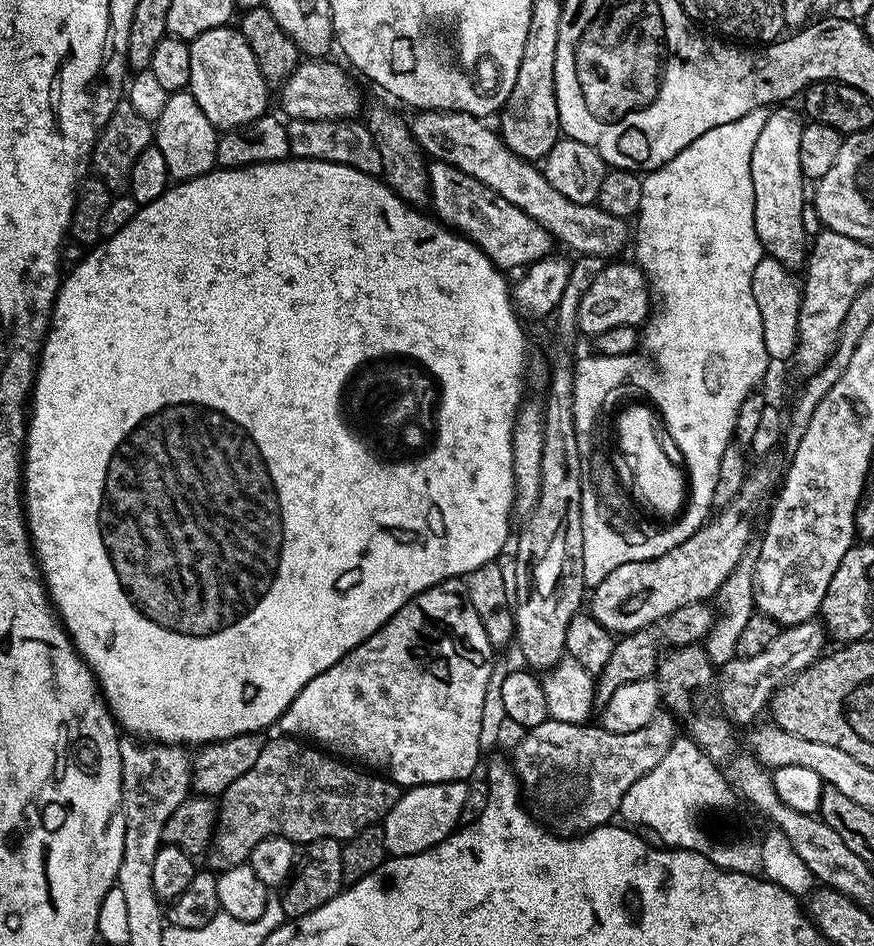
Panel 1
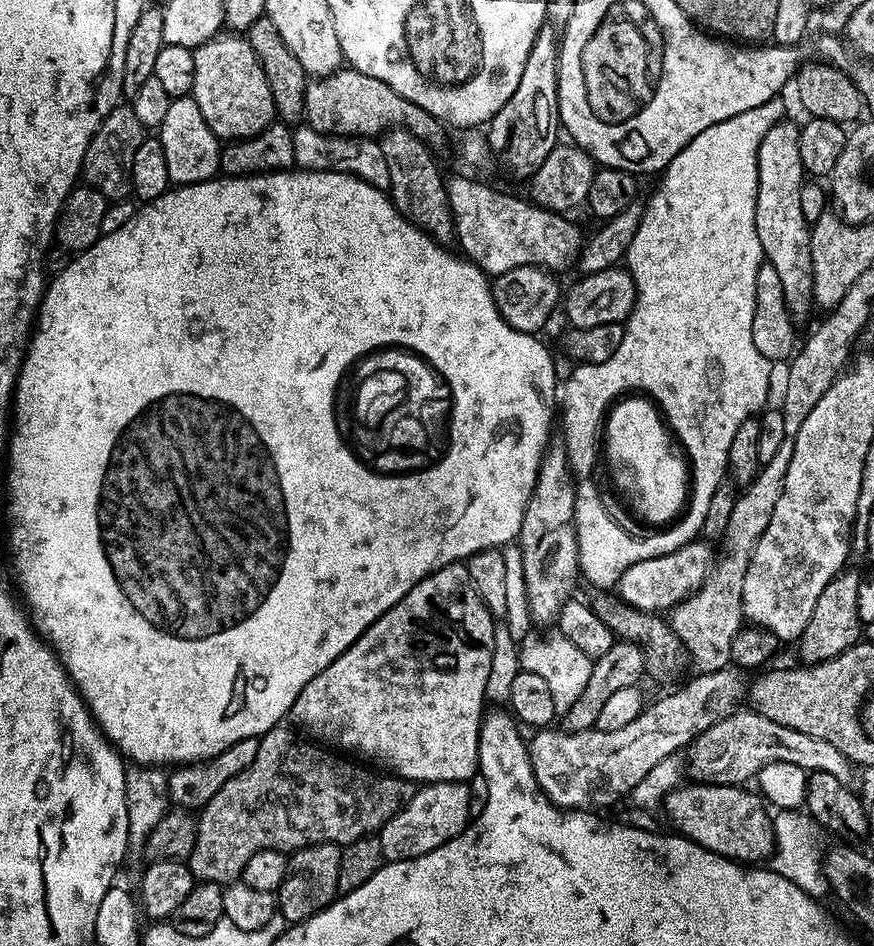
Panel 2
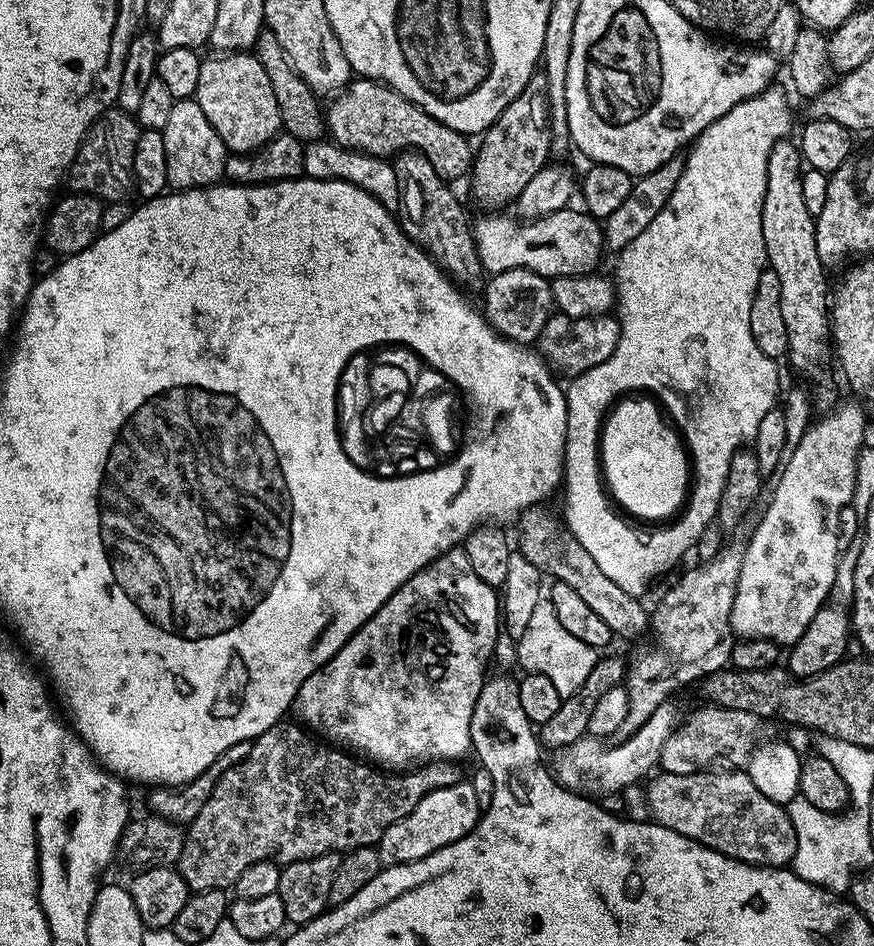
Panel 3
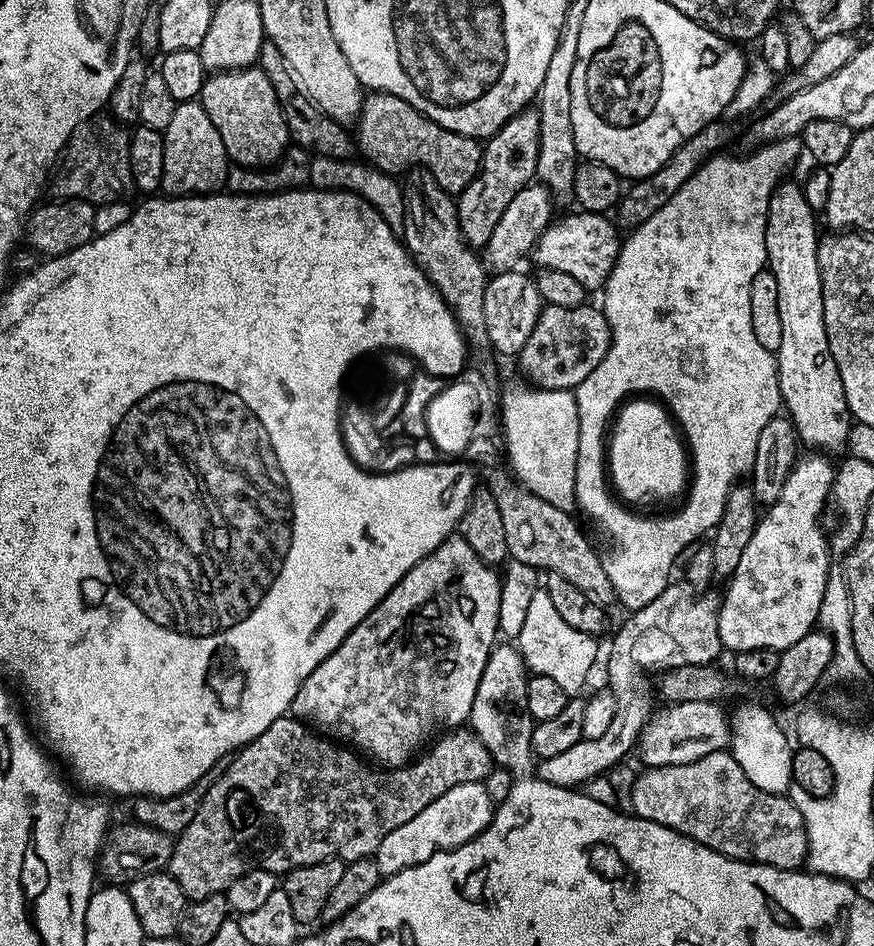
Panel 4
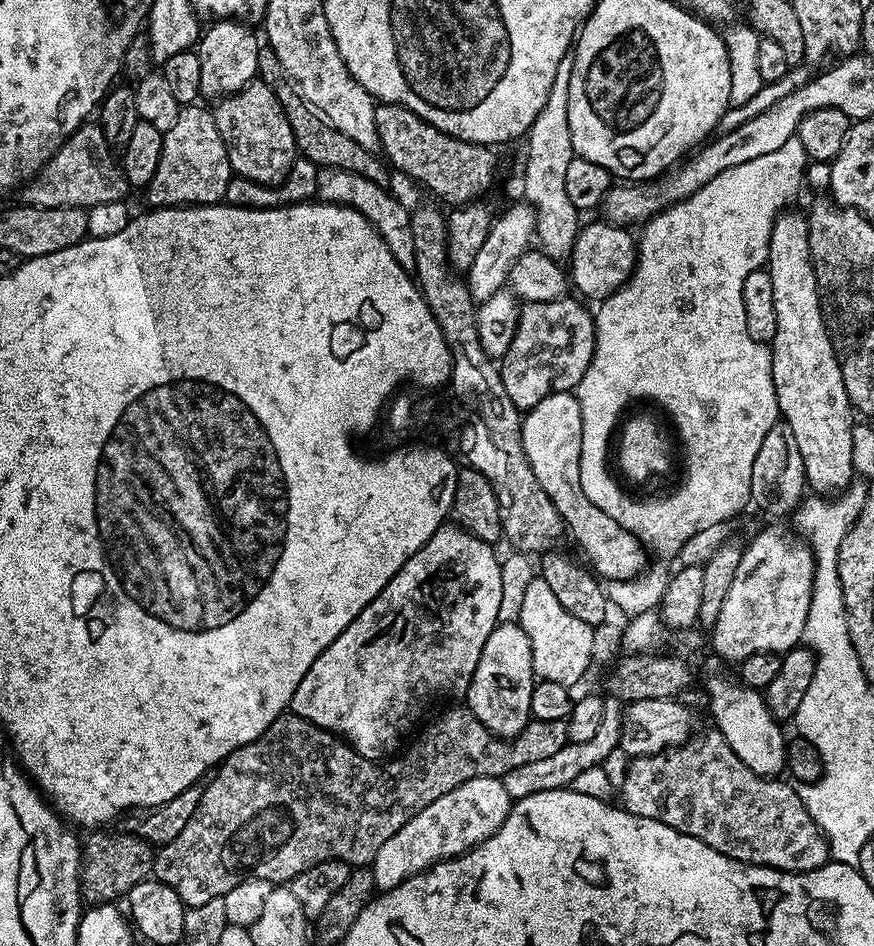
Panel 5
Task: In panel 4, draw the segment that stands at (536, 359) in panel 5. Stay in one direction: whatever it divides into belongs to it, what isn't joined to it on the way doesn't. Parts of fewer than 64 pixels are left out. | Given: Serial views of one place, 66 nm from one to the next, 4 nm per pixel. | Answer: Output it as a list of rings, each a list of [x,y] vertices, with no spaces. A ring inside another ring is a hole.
[[[585,302],[577,308],[543,305],[537,324],[518,355],[521,370],[535,387],[575,389],[588,377],[590,366],[602,362],[610,343],[608,320],[599,307],[591,308],[590,304]]]

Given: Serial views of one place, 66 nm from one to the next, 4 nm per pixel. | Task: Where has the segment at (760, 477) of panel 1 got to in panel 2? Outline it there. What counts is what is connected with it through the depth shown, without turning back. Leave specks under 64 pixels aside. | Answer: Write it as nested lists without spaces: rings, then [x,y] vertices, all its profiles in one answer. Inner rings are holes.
[[[708,542],[684,544],[670,554],[655,556],[630,566],[618,581],[618,596],[638,611],[664,614],[699,591],[714,565],[713,545]]]

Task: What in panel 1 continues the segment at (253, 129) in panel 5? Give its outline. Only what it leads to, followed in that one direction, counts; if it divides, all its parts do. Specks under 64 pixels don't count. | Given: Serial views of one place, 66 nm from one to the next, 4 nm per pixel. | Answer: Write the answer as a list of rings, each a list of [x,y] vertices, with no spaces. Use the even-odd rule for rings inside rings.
[[[239,27],[206,30],[206,34],[198,34],[190,41],[188,49],[190,82],[187,91],[191,92],[202,114],[210,118],[217,130],[245,128],[269,111],[270,86],[262,78],[262,70],[258,70],[258,58],[254,58],[254,50],[250,50],[250,42],[246,42]]]

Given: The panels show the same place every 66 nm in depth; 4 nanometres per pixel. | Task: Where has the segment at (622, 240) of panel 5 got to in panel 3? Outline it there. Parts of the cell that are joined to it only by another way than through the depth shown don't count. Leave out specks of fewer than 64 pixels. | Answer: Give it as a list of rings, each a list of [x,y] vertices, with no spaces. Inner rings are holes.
[[[569,206],[567,208],[563,208],[562,210],[558,210],[554,214],[546,214],[545,216],[540,216],[536,220],[530,220],[527,222],[521,222],[519,219],[513,218],[511,215],[509,215],[510,217],[504,216],[508,214],[480,215],[484,216],[478,217],[477,220],[475,217],[474,223],[471,225],[472,240],[476,243],[476,253],[478,254],[478,258],[482,262],[485,273],[488,274],[510,270],[511,268],[525,268],[528,271],[533,271],[534,274],[545,276],[547,278],[551,278],[554,276],[586,276],[597,271],[596,263],[598,263],[600,260],[600,252],[603,253],[605,251],[604,230],[601,221],[597,220],[595,216],[588,215],[587,212],[581,210],[579,207],[576,206]]]

